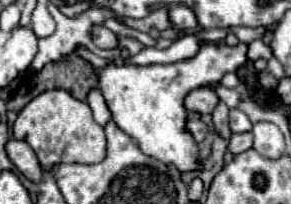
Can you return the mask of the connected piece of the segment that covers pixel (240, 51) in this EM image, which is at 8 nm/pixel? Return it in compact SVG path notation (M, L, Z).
M239 43L235 47L229 45L201 45L199 53L187 61L177 61L171 65L133 65L133 63L125 63L125 65L115 65L109 63L103 69L97 71L97 83L99 83L99 91L105 97L105 103L111 111L111 119L129 135L137 141L137 145L141 147L141 151L149 157L155 157L179 171L191 171L201 167L199 165L199 157L197 157L197 143L191 139L191 135L187 135L185 131L185 119L187 119L187 109L183 107L183 99L189 91L201 87L201 85L209 85L209 83L219 83L221 77L229 71L237 71L243 63L247 61L247 43Z

